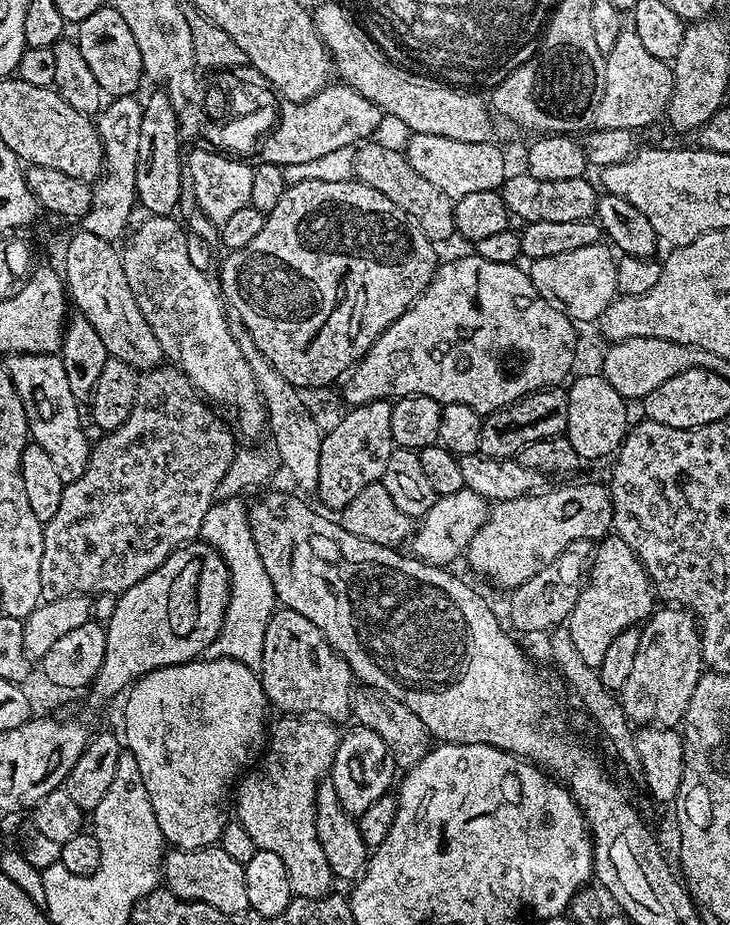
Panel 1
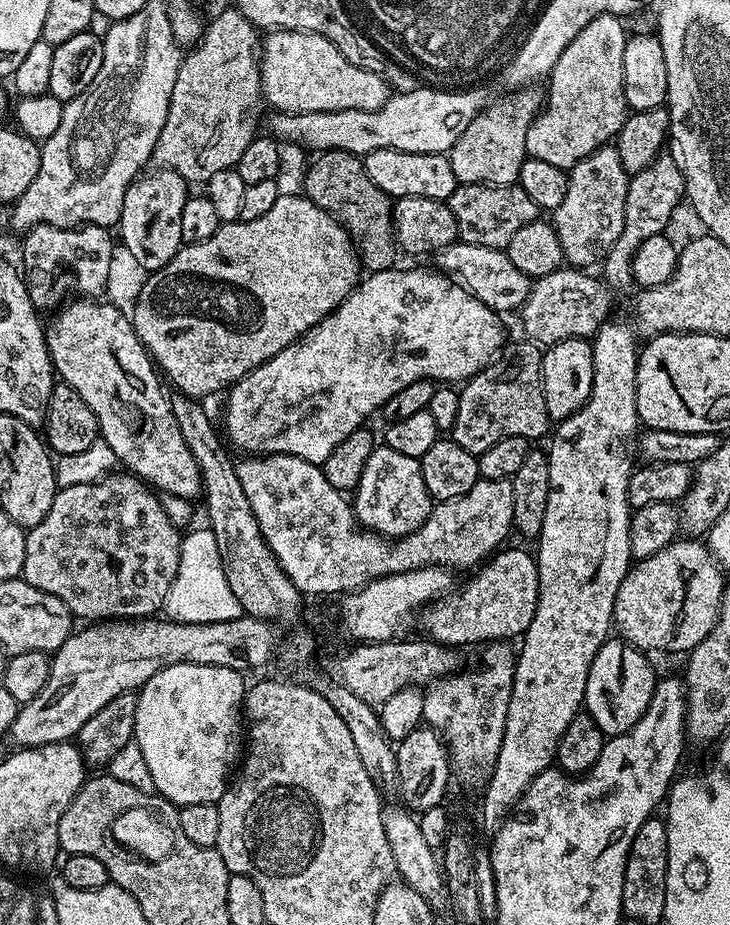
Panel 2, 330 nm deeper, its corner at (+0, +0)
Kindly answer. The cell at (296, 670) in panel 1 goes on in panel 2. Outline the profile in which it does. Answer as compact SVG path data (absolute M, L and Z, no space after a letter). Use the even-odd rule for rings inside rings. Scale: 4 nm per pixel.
M508 548L497 551L492 562L469 584L453 604L432 620L432 632L441 645L476 644L519 637L530 626L540 598L540 571L531 551Z

